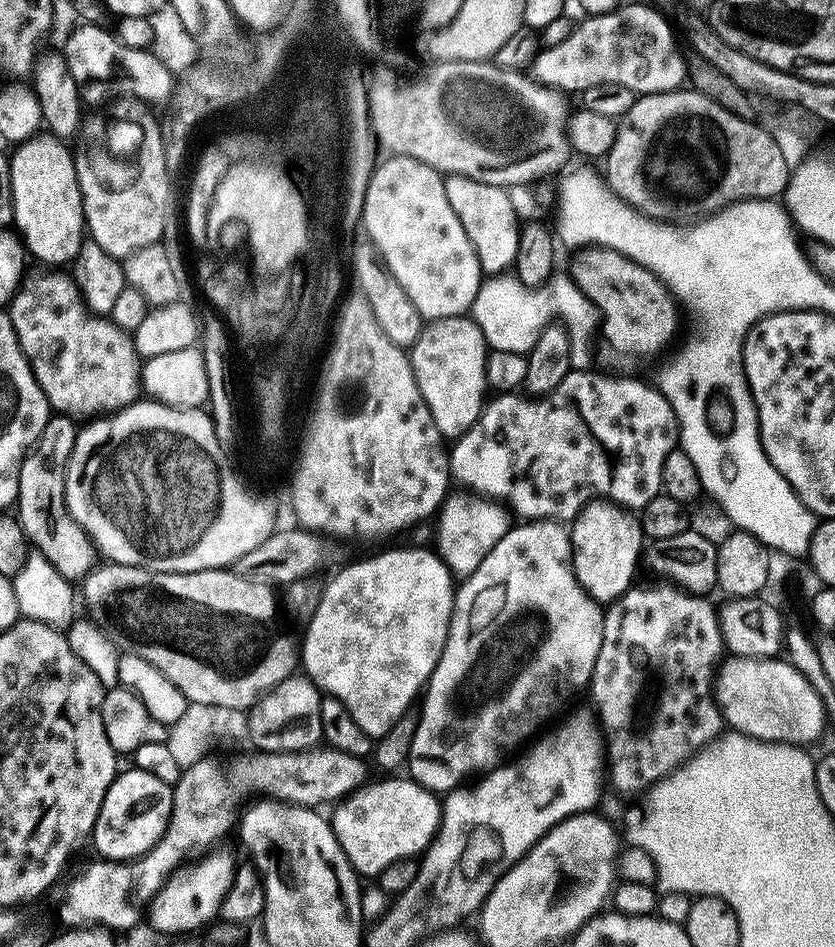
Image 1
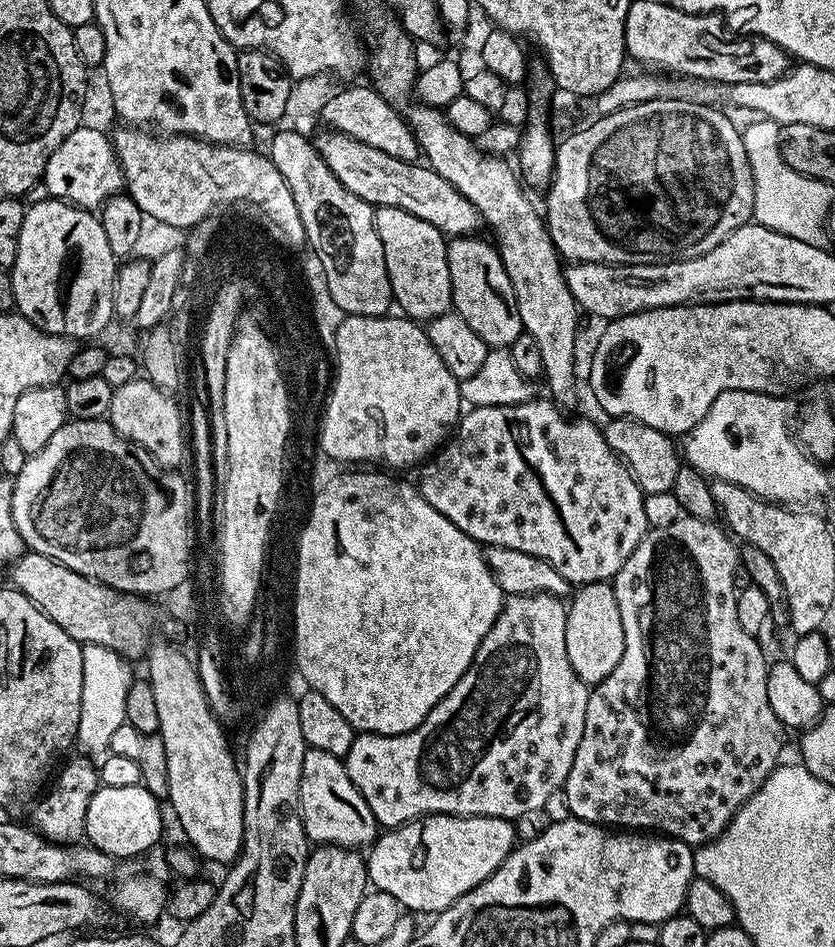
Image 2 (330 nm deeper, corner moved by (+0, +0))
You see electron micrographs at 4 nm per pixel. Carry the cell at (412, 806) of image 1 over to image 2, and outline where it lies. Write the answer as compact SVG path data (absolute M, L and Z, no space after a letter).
M425 814L417 820L408 820L396 828L381 831L366 852L371 887L377 892L394 894L401 909L409 913L444 912L454 901L462 898L462 894L466 894L471 888L477 888L486 878L490 878L490 874L494 874L494 870L498 870L498 866L502 866L505 858L517 847L516 826L513 821L497 816Z

